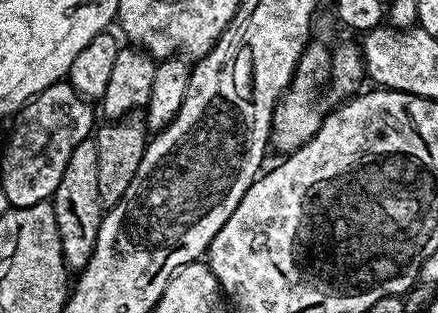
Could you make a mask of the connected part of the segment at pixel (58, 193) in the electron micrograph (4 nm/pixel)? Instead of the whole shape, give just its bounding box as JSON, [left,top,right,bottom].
[51,140,103,271]

